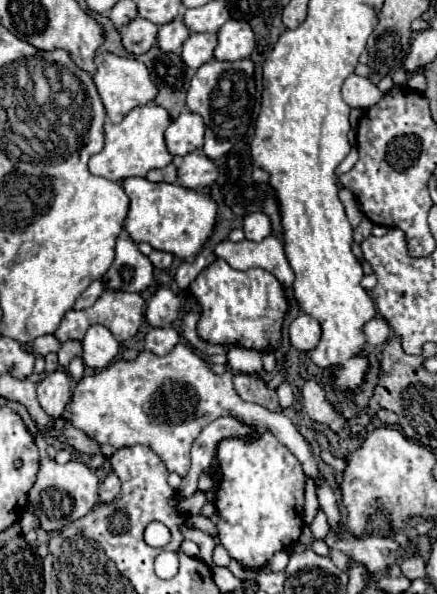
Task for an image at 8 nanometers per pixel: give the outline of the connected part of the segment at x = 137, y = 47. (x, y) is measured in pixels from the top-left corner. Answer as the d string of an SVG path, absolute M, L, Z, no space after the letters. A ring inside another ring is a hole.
M136 17L122 29L122 45L126 47L128 53L142 55L152 45L156 45L156 35L158 35L156 23L150 23L144 17Z

